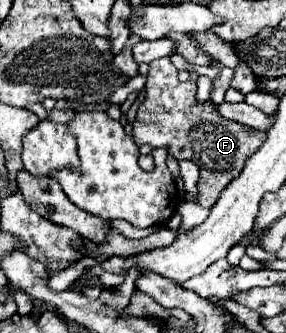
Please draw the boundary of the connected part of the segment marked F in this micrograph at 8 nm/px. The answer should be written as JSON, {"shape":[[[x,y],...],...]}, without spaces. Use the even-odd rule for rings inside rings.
{"shape":[[[169,58],[153,60],[149,64],[145,84],[147,96],[139,106],[137,118],[133,122],[133,140],[137,146],[167,146],[177,160],[193,160],[199,166],[197,204],[201,204],[203,208],[211,208],[219,192],[231,180],[235,180],[235,176],[239,176],[245,160],[261,148],[267,134],[243,124],[235,124],[231,120],[223,120],[223,116],[219,116],[211,102],[199,104],[195,100],[195,82],[179,82],[177,72],[179,70],[171,64]]]}

